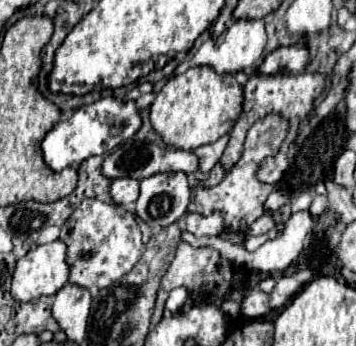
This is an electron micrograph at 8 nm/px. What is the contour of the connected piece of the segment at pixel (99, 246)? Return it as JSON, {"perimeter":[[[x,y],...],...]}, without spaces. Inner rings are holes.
{"perimeter":[[[84,199],[74,213],[70,215],[70,219],[62,225],[62,233],[60,239],[66,243],[66,263],[70,267],[70,277],[68,283],[78,285],[78,287],[92,287],[98,285],[98,289],[104,289],[108,285],[112,285],[114,281],[122,279],[140,259],[142,255],[142,233],[140,227],[136,223],[136,215],[126,211],[126,207],[116,205],[116,203],[104,203],[98,199]]]}

